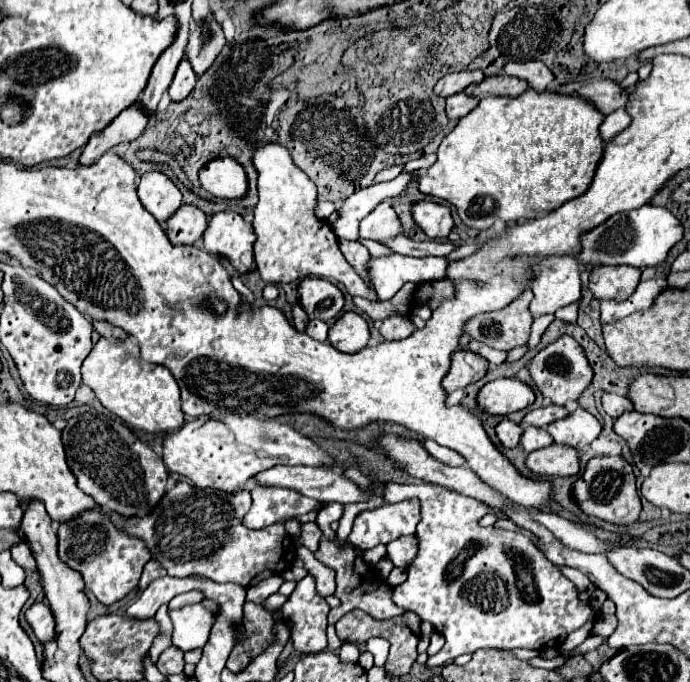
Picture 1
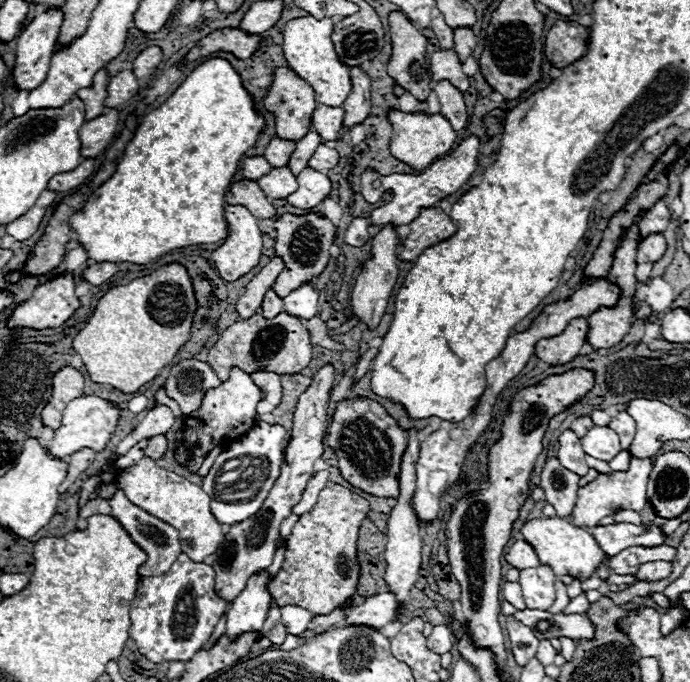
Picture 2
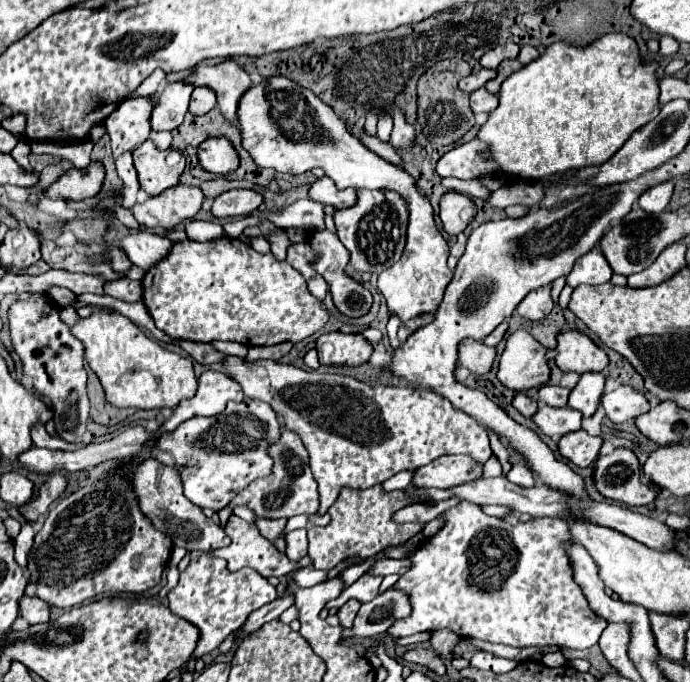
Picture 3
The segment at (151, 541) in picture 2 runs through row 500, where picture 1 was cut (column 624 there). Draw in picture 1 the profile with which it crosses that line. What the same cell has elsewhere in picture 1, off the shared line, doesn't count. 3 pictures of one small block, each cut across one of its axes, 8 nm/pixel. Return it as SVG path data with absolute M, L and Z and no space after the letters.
M616 110L612 114L608 114L600 126L600 134L604 138L604 142L610 142L618 132L626 130L632 124L632 118L626 110Z

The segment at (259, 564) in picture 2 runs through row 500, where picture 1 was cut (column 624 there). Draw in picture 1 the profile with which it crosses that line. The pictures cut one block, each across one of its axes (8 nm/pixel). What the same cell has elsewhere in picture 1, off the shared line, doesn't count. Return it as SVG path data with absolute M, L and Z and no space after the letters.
M594 266L588 288L598 300L626 300L640 282L640 274L642 270L634 266Z

